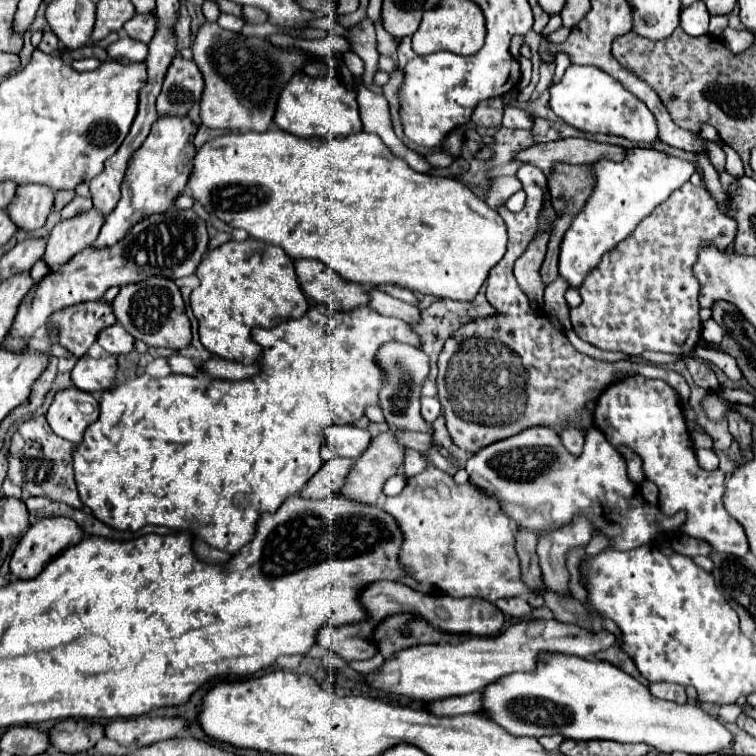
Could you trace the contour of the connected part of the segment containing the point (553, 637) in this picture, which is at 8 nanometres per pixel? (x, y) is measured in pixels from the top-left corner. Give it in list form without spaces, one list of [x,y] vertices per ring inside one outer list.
[[[523,619],[515,625],[511,625],[509,629],[505,629],[501,635],[493,635],[493,637],[469,637],[465,641],[459,643],[437,643],[437,645],[419,645],[413,649],[405,649],[401,653],[397,653],[397,657],[393,657],[393,661],[385,661],[383,669],[367,675],[365,681],[383,693],[399,693],[405,695],[409,699],[419,699],[425,703],[437,701],[437,699],[445,699],[451,695],[467,695],[473,691],[483,691],[487,685],[495,683],[497,679],[511,675],[515,671],[523,671],[523,673],[533,673],[537,669],[537,661],[539,655],[549,651],[549,653],[563,653],[563,655],[577,655],[577,657],[595,657],[599,651],[609,649],[611,645],[615,645],[615,635],[609,633],[607,629],[601,631],[589,631],[583,629],[579,625],[565,625],[561,621],[555,619]]]

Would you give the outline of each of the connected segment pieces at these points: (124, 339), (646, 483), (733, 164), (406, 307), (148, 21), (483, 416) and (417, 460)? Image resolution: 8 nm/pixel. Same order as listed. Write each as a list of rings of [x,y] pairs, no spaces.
[[[115,323],[107,329],[103,329],[97,335],[97,343],[107,349],[113,355],[121,355],[121,353],[129,353],[133,349],[133,337],[123,329],[123,325]]]
[[[645,479],[641,485],[641,493],[649,504],[658,504],[659,490],[653,482]]]
[[[721,145],[721,147],[725,151],[725,155],[727,155],[727,173],[737,175],[737,177],[743,177],[743,163],[737,157],[737,153],[729,145]]]
[[[377,287],[369,289],[367,295],[369,295],[369,307],[375,309],[377,313],[381,313],[385,317],[397,317],[405,323],[417,323],[419,321],[419,309],[417,307],[413,307],[405,301],[399,301],[399,299],[391,297],[389,293],[379,291]]]
[[[145,13],[145,15],[135,15],[133,19],[129,19],[125,23],[125,33],[137,41],[145,41],[149,43],[155,35],[155,27],[157,27],[157,21],[155,21],[155,15],[153,13]]]
[[[523,163],[521,171],[533,175],[525,177],[525,207],[519,213],[511,213],[507,207],[497,209],[509,233],[507,253],[489,271],[487,283],[487,299],[497,309],[497,317],[479,319],[457,329],[457,333],[453,333],[445,343],[437,361],[439,401],[443,405],[447,429],[455,445],[471,453],[529,427],[553,427],[561,417],[567,421],[575,419],[573,413],[577,413],[585,403],[595,401],[617,375],[631,373],[647,379],[663,379],[679,393],[681,403],[687,403],[691,393],[683,375],[653,363],[593,361],[579,353],[565,333],[557,331],[543,313],[529,307],[527,295],[519,289],[513,277],[513,263],[537,233],[537,213],[541,209],[541,195],[547,187],[547,177],[531,163]]]
[[[409,449],[407,451],[407,457],[405,457],[405,473],[409,475],[409,477],[413,477],[413,475],[419,475],[421,471],[425,471],[425,467],[427,467],[427,461],[423,459],[423,455],[419,453],[419,451],[413,451],[413,449]]]

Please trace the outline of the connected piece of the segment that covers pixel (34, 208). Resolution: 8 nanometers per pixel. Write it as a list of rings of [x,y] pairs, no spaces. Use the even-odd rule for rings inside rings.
[[[19,185],[7,211],[19,229],[39,229],[53,209],[55,191],[47,185]]]

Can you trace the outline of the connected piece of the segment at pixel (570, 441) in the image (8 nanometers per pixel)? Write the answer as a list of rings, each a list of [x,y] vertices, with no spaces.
[[[565,429],[561,433],[561,443],[569,453],[581,453],[585,442],[585,433],[577,433],[577,429]]]

